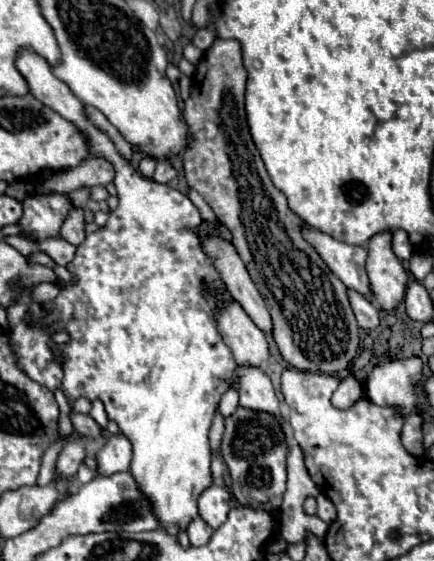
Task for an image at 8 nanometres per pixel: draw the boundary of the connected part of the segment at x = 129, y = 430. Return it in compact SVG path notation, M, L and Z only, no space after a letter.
M24 48L16 56L16 68L28 82L30 92L40 102L62 114L66 120L74 122L90 138L90 154L104 156L88 158L78 168L52 174L42 182L40 194L70 194L84 186L106 186L114 180L120 200L118 208L108 212L108 222L102 228L86 234L86 240L76 246L74 260L66 266L74 280L64 284L60 278L56 278L54 284L60 288L60 294L54 300L42 304L46 316L42 316L38 324L54 326L54 330L70 334L66 344L50 342L50 348L60 360L64 372L62 392L70 404L78 398L88 398L90 402L96 398L102 400L108 418L120 426L120 432L134 448L130 464L132 476L136 478L140 490L154 504L162 528L176 536L178 528L186 528L192 518L198 518L198 496L212 484L212 452L208 444L208 430L222 394L230 388L236 376L232 352L216 328L218 300L206 292L210 286L214 286L214 290L226 290L226 286L220 274L216 274L212 258L208 258L202 248L204 238L196 232L204 220L188 196L168 184L142 178L132 168L132 164L116 152L112 140L92 126L92 122L84 116L82 102L68 90L68 86L64 86L60 78L52 74L48 62L42 56Z

